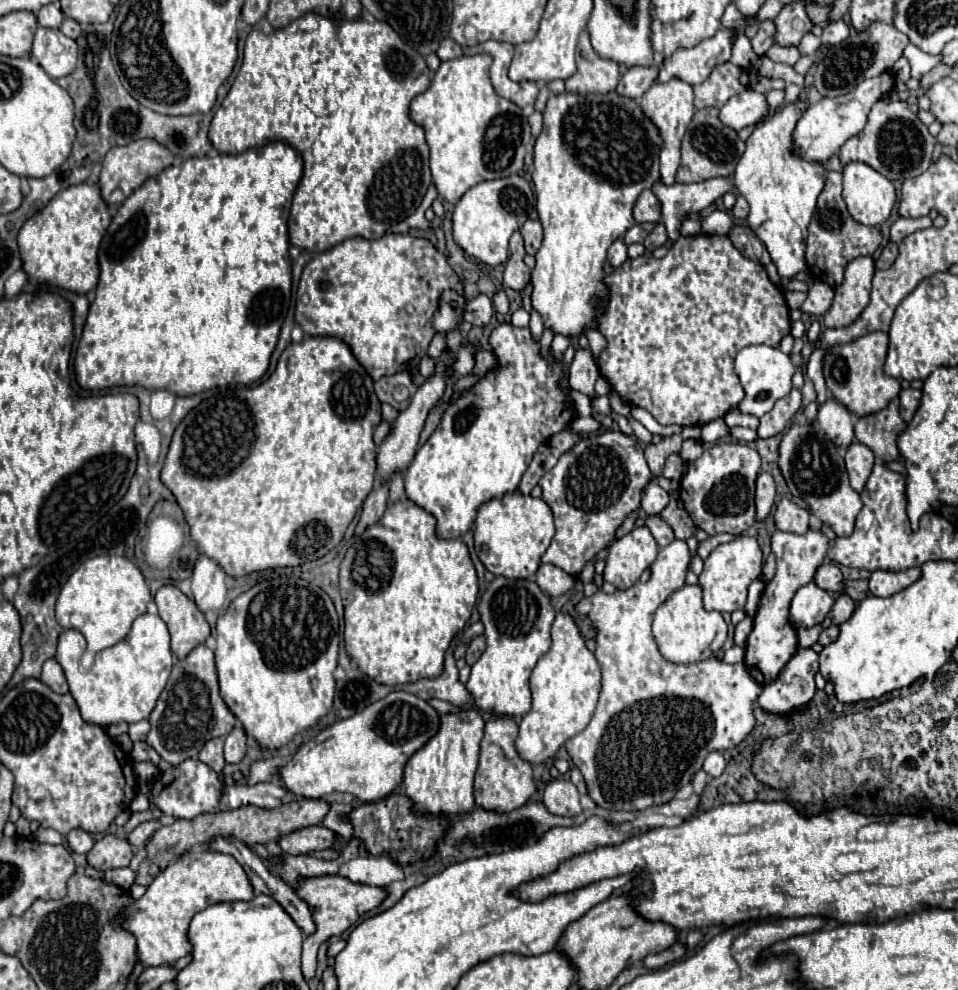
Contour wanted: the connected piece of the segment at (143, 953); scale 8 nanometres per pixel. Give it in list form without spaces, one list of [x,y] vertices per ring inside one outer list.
[[[187,852],[171,862],[147,886],[147,892],[125,906],[119,914],[123,930],[137,940],[137,958],[143,966],[163,966],[189,954],[191,946],[185,938],[191,918],[217,902],[237,902],[253,898],[253,886],[241,864],[221,852]]]

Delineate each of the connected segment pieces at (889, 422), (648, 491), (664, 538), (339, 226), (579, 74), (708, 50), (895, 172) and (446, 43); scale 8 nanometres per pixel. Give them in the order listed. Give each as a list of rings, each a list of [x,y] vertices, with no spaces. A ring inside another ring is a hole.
[[[895,398],[885,410],[859,418],[855,424],[855,437],[883,462],[903,460],[897,448],[897,438],[905,428],[907,424],[899,414],[899,400]]]
[[[649,482],[641,498],[641,508],[647,514],[659,514],[667,504],[669,504],[669,494],[657,482]]]
[[[649,516],[649,518],[645,520],[645,526],[651,530],[651,534],[653,534],[655,542],[659,544],[659,548],[663,548],[663,546],[667,546],[669,542],[675,540],[673,530],[671,530],[659,516]]]
[[[305,14],[303,18],[297,18],[289,26],[275,30],[273,34],[263,34],[259,28],[253,28],[247,36],[245,50],[243,50],[243,64],[237,72],[237,78],[223,100],[223,104],[217,108],[211,128],[209,128],[209,142],[219,154],[241,154],[251,148],[261,148],[271,142],[283,142],[299,152],[303,158],[303,178],[295,190],[293,204],[291,204],[291,214],[287,220],[287,230],[289,230],[289,244],[297,246],[307,252],[325,252],[337,244],[341,244],[345,238],[367,238],[367,240],[377,240],[381,238],[393,224],[399,224],[407,216],[415,212],[415,208],[421,204],[427,188],[431,186],[431,170],[429,170],[429,146],[425,142],[425,132],[421,126],[417,126],[409,118],[409,104],[411,100],[425,92],[431,82],[431,72],[425,64],[425,58],[417,54],[417,50],[411,50],[397,38],[397,34],[391,30],[391,26],[385,26],[385,22],[367,22],[367,20],[345,20],[337,24],[335,18],[323,18],[319,14]]]
[[[581,32],[577,44],[577,72],[565,80],[567,92],[573,94],[607,94],[617,88],[619,66],[595,54],[589,32]]]
[[[721,28],[713,38],[693,46],[679,48],[671,56],[659,62],[657,82],[679,78],[691,86],[701,84],[713,70],[713,66],[731,58],[731,46],[735,42],[735,28]]]
[[[879,100],[871,106],[865,128],[841,146],[839,160],[843,166],[847,166],[849,162],[865,162],[889,180],[907,180],[923,174],[929,168],[933,146],[935,138],[929,134],[927,126],[909,110],[905,102]]]
[[[445,38],[437,50],[437,56],[439,56],[439,60],[453,60],[453,58],[463,56],[463,50],[457,42],[453,42],[451,38]]]

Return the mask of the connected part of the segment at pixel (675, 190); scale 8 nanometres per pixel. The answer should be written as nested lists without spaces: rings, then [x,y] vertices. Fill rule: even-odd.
[[[711,178],[705,182],[697,184],[663,184],[657,180],[651,188],[661,202],[661,222],[667,228],[667,236],[671,242],[679,240],[679,230],[681,222],[689,216],[695,214],[709,204],[713,204],[719,196],[725,192],[733,190],[733,180],[731,178]]]

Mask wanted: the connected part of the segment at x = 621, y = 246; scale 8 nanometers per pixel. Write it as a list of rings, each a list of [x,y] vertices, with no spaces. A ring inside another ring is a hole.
[[[617,238],[617,240],[611,244],[607,260],[609,260],[609,264],[611,264],[613,268],[621,266],[621,264],[627,260],[627,244],[623,242],[623,238]]]

